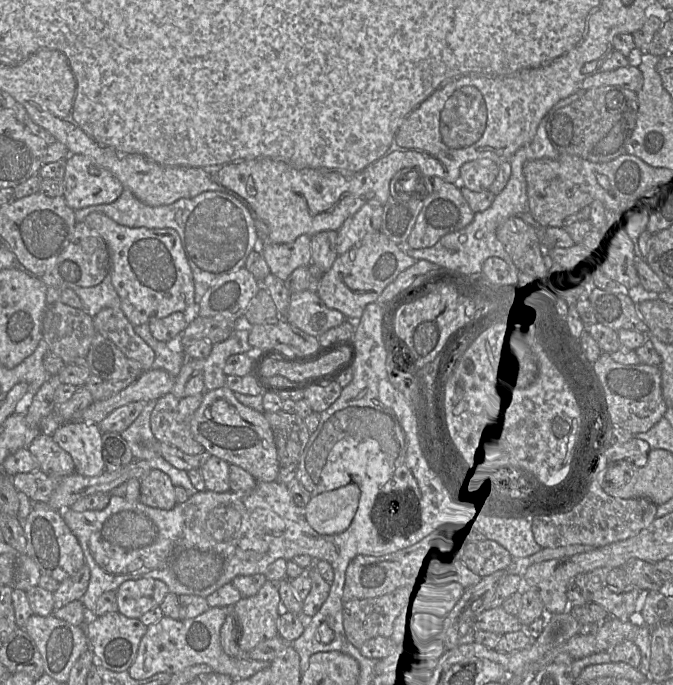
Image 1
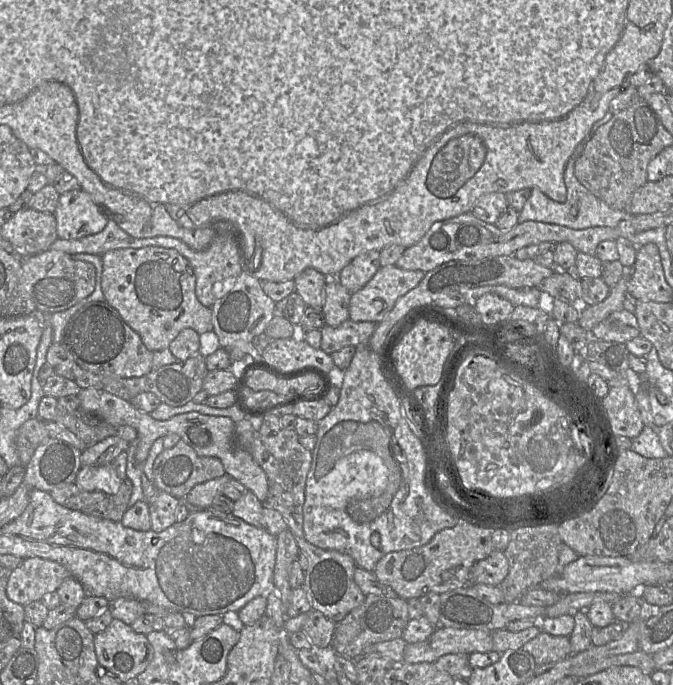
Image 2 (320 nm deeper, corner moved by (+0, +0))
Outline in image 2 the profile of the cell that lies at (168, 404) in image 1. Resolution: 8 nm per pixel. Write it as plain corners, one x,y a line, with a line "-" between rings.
180,439
173,448
164,449
157,456
153,474
157,489
181,499
196,485
222,477
226,470
218,458
201,456

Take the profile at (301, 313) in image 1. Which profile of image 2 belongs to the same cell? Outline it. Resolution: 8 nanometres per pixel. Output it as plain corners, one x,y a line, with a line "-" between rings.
346,320
337,327
325,325
320,329
321,349
331,355
345,346
356,348
361,344
368,344
376,326
374,322
352,320

